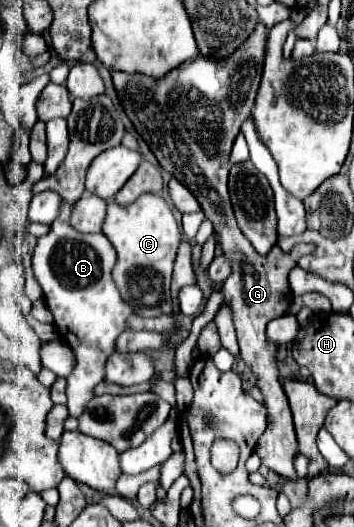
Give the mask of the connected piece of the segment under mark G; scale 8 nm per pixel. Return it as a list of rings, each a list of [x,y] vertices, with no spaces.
[[[259,23],[245,45],[241,45],[241,49],[237,49],[233,57],[225,61],[213,61],[197,55],[195,59],[173,69],[169,75],[165,75],[165,79],[121,71],[111,71],[111,77],[121,105],[125,107],[127,117],[133,121],[137,133],[147,141],[161,167],[195,195],[205,217],[213,221],[223,253],[229,253],[229,257],[233,257],[233,273],[223,283],[221,291],[225,293],[225,301],[231,303],[241,357],[251,367],[257,379],[257,387],[263,393],[263,403],[267,407],[269,419],[265,433],[257,441],[255,453],[261,457],[263,465],[267,465],[275,473],[295,479],[297,475],[293,469],[293,459],[297,455],[297,437],[293,429],[291,409],[283,385],[279,383],[279,345],[267,339],[267,323],[271,319],[283,317],[293,303],[287,275],[297,265],[297,259],[291,253],[283,253],[277,245],[269,251],[269,255],[259,255],[249,245],[245,235],[237,229],[227,193],[229,153],[241,129],[241,123],[251,115],[255,103],[263,73],[267,31],[269,29]]]

